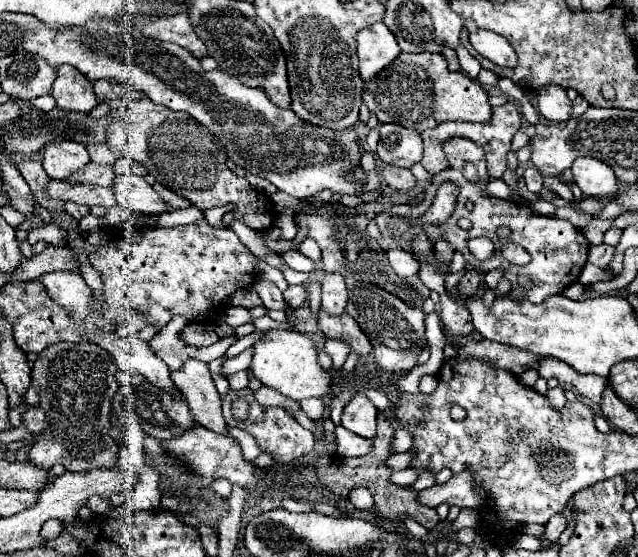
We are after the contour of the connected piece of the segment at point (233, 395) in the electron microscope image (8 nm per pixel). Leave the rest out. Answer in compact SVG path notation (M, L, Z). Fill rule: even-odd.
M250 388L242 390L240 394L237 394L234 390L228 390L228 394L222 398L222 414L225 421L228 422L228 426L246 430L246 432L256 440L256 444L260 446L260 450L266 452L266 454L272 454L274 460L280 462L280 464L290 464L292 460L296 460L296 458L300 458L300 456L312 452L314 434L312 434L310 430L304 430L304 428L298 424L298 420L296 420L288 410L284 410L284 408L264 408L264 406L260 406L260 404L256 402L254 392L252 392ZM239 397L246 399L248 404L250 404L250 414L248 414L248 418L246 418L244 422L236 422L231 412L232 401L235 401Z

